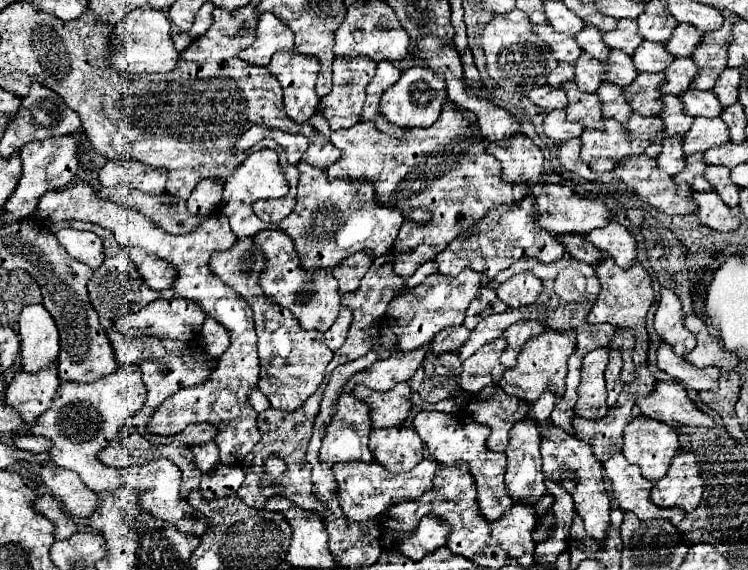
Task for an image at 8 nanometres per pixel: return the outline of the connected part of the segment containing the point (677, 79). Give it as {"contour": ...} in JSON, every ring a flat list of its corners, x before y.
{"contour":[[677,58,667,70,667,82,663,84,663,94,675,94,681,96,683,92,687,92,691,88,691,84,695,82,699,68,695,66,695,62,691,58]]}

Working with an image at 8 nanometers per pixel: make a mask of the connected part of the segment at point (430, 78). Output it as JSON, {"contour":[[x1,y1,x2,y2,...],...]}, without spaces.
{"contour":[[415,66,415,68,403,70,399,82,395,86,391,86,391,90,387,90,383,94,383,98,381,98,381,112,383,112,383,116,391,124,397,124,397,126,403,126,403,128,431,126,439,118,445,98,447,98,445,78,441,74,435,74,429,68]]}

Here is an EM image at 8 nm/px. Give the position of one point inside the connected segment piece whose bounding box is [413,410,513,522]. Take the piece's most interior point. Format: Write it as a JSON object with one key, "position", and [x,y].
{"position":[452,441]}

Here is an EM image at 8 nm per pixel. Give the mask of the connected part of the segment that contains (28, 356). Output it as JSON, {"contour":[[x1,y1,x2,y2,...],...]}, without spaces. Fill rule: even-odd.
{"contour":[[29,304,19,316,21,364,27,372,47,368,59,354,59,332,55,320,43,304]]}

